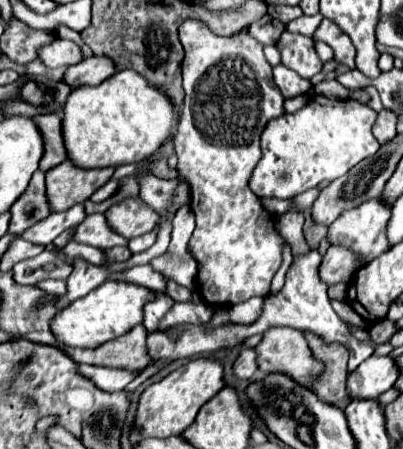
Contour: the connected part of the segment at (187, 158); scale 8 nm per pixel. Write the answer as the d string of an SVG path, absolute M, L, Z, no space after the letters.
M188 19L180 27L180 41L182 41L184 51L186 51L184 61L182 61L182 77L184 77L186 97L184 97L184 103L180 107L180 121L178 121L178 127L176 127L176 133L174 133L174 147L176 147L176 157L178 157L178 171L184 175L186 183L190 185L190 195L192 195L190 207L196 215L196 229L194 229L192 239L190 239L190 249L192 249L194 257L200 261L200 265L198 265L198 291L208 305L236 305L236 303L248 301L254 295L264 297L270 291L270 281L276 275L276 271L280 269L280 263L282 263L282 243L284 243L284 239L280 237L280 233L274 227L274 217L270 217L270 213L262 207L260 199L250 191L248 179L250 179L254 167L258 165L258 161L262 159L260 135L262 135L266 123L270 119L284 115L284 97L282 97L280 89L274 85L272 67L264 57L262 45L256 39L252 39L248 33L240 33L240 35L234 35L234 37L220 37L220 35L214 35L204 23Z

